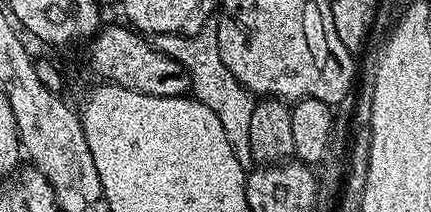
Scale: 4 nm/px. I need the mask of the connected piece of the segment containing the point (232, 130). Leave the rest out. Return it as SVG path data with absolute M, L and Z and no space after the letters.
M215 25L203 26L197 33L190 36L157 34L154 35L153 45L159 52L165 53L179 62L190 79L190 93L198 102L205 104L205 108L209 108L209 112L213 112L213 116L217 116L217 120L221 120L221 128L240 160L250 159L249 123L253 116L256 99L236 80L233 72L229 72L229 68L225 68L217 44Z

